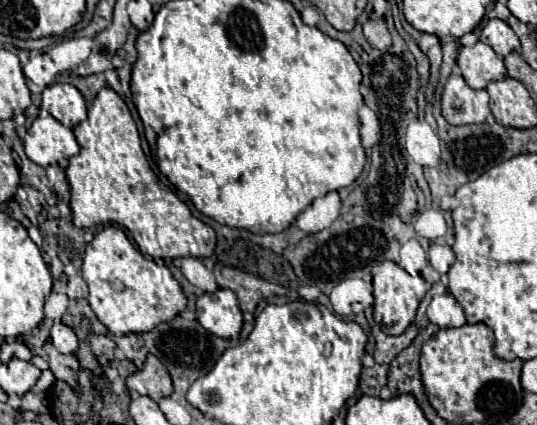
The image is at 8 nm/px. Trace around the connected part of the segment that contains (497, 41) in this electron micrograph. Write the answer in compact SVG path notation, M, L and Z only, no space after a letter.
M489 19L487 25L481 31L481 41L491 45L493 51L499 57L509 55L511 51L521 51L519 45L519 37L515 35L515 31L501 19Z

